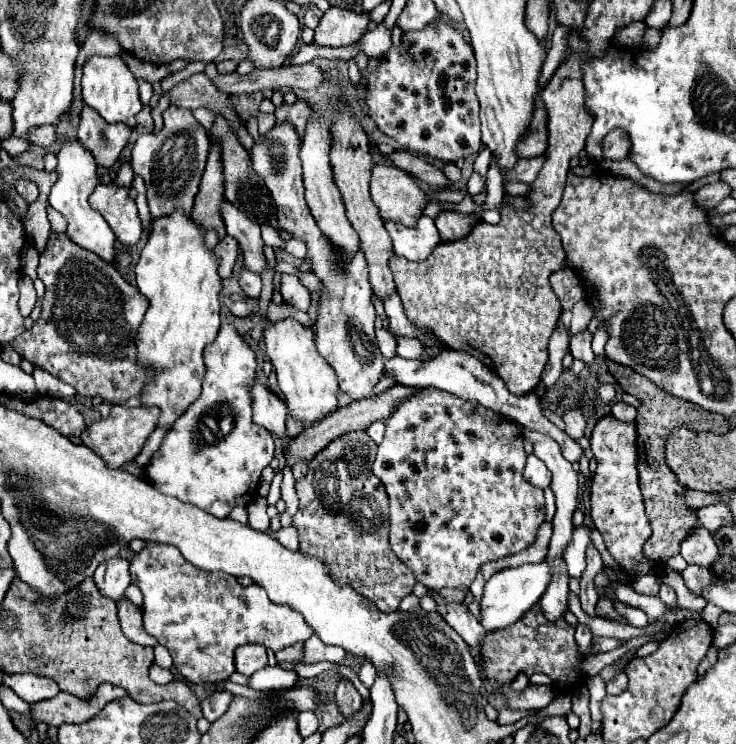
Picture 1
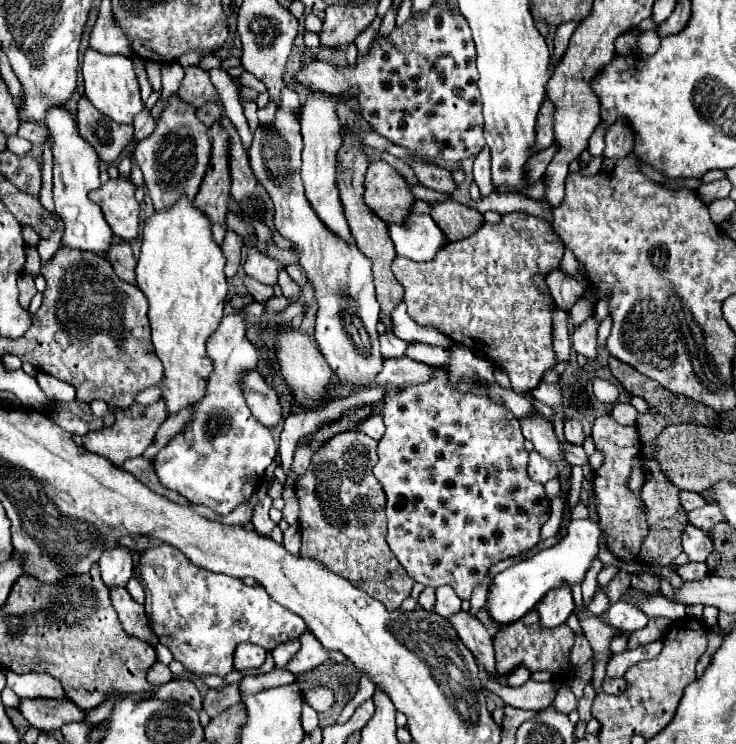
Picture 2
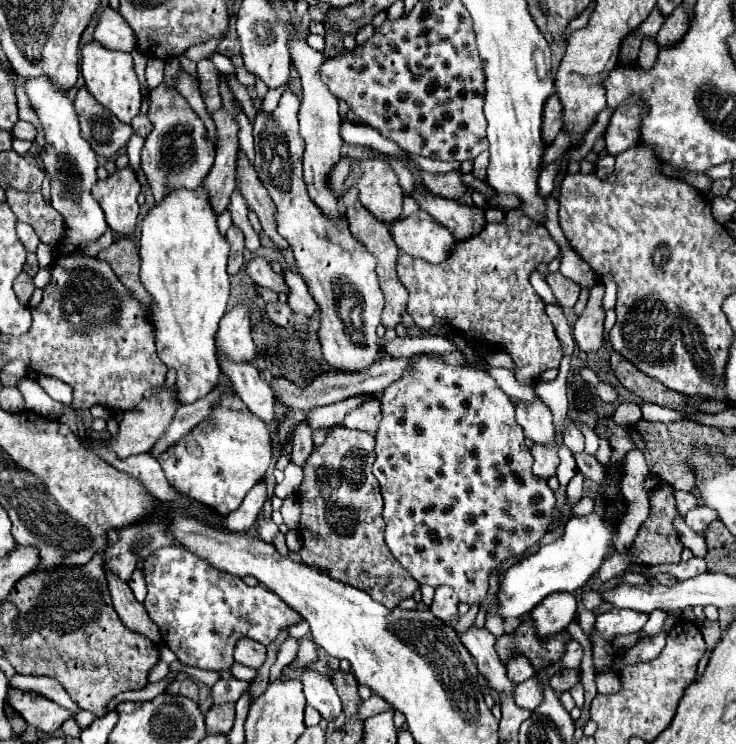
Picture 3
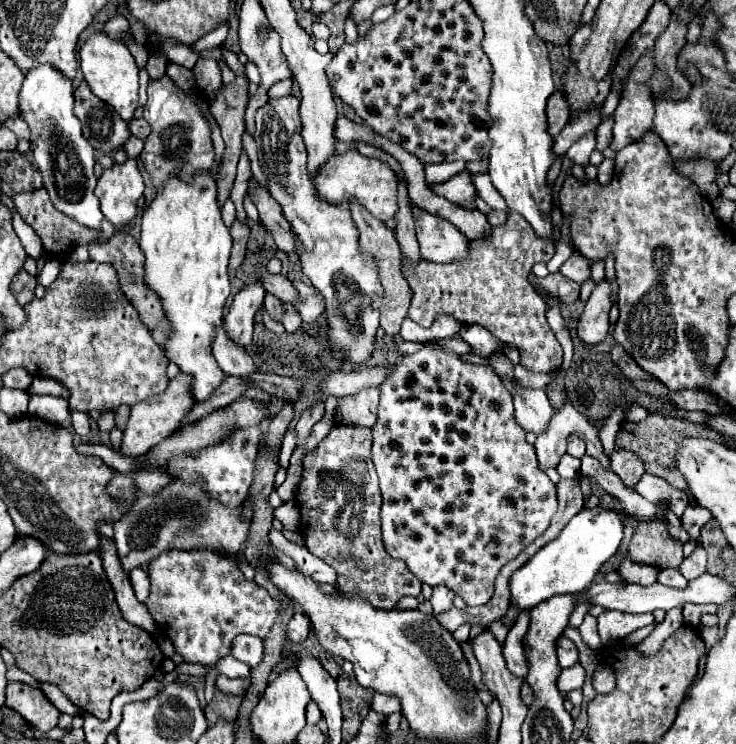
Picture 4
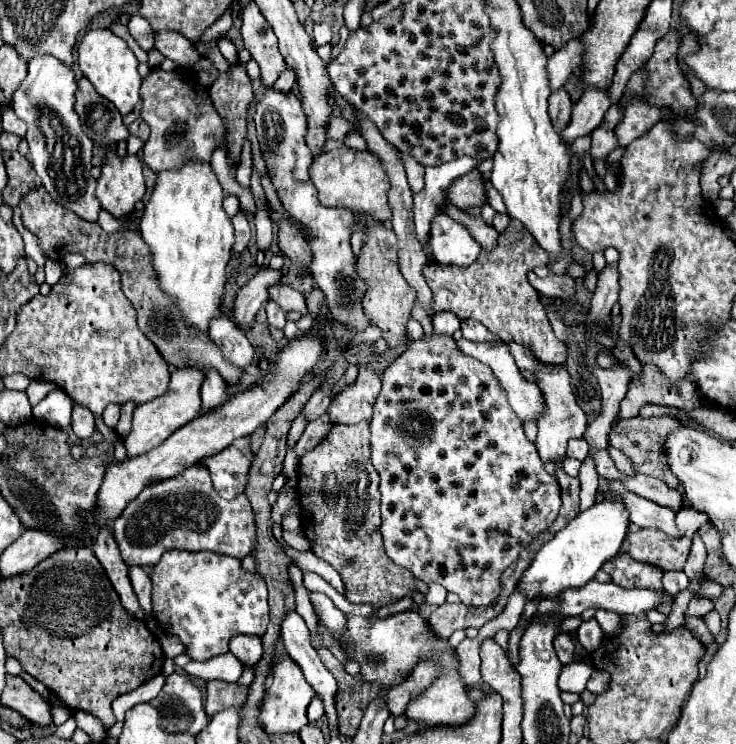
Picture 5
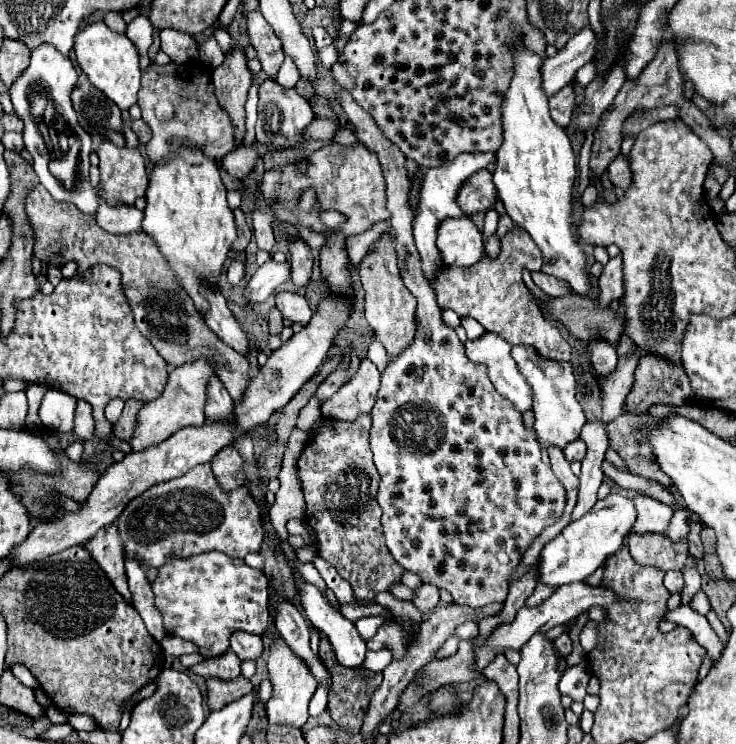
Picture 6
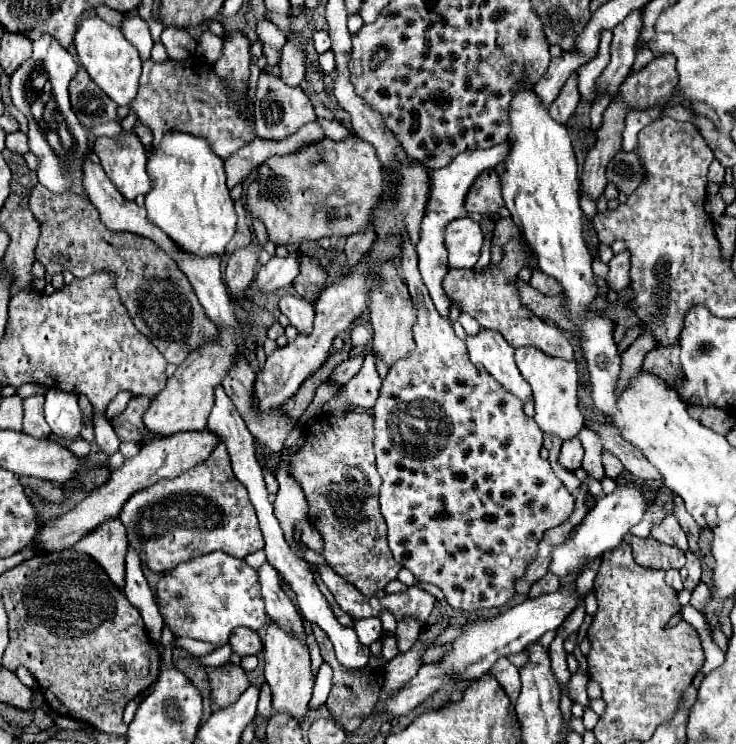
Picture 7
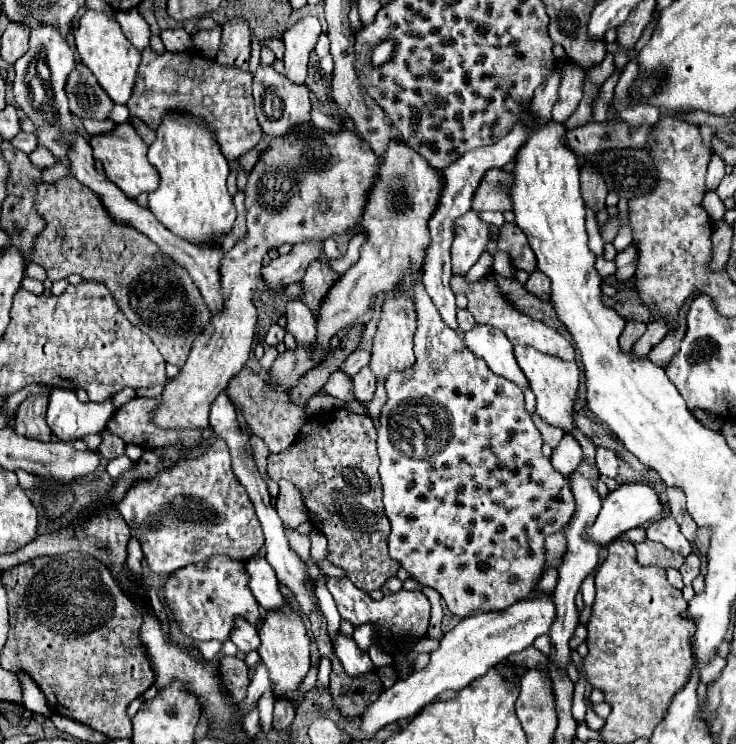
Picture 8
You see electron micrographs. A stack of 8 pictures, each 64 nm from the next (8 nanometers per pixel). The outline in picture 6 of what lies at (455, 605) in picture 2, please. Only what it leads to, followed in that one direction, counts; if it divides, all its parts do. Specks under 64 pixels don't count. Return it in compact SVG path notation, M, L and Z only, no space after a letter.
M422 584L416 590L416 598L412 602L420 608L420 612L430 612L440 602L440 588L436 588L434 584Z

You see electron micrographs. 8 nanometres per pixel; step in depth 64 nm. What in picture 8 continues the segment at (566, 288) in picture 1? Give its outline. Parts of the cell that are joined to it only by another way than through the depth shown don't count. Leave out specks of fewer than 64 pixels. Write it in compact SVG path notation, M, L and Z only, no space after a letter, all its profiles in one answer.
M534 270L534 272L530 274L530 278L528 278L528 282L526 282L526 288L528 288L528 292L536 294L536 296L542 298L542 300L548 300L550 294L552 294L550 280L548 280L548 276L544 276L540 270Z

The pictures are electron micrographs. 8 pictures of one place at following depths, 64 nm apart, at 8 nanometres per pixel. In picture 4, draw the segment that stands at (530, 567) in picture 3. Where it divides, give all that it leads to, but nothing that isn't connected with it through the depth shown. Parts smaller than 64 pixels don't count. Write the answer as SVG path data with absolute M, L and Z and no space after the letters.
M580 510L560 532L558 538L542 546L522 568L510 576L510 604L520 612L532 610L556 594L574 594L590 586L604 562L608 562L622 540L622 518L614 510Z

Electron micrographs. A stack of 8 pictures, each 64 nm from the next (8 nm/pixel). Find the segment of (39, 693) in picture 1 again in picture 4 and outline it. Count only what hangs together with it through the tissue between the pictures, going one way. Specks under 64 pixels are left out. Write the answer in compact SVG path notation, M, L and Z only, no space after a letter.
M40 682L40 690L44 692L44 696L64 714L70 714L70 716L78 716L80 714L80 708L76 704L72 704L68 700L68 696L56 686L56 684L50 684L50 682Z

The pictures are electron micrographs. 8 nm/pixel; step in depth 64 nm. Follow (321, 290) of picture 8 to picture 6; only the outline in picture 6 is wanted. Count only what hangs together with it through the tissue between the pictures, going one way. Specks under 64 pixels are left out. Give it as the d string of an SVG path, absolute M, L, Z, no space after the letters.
M302 238L290 240L290 264L292 264L292 282L296 288L306 288L312 280L314 256Z

